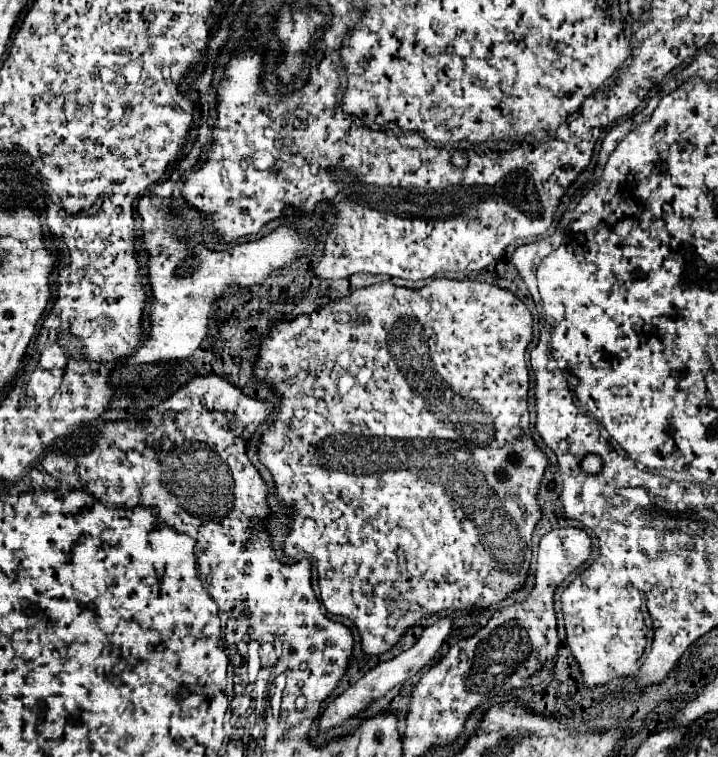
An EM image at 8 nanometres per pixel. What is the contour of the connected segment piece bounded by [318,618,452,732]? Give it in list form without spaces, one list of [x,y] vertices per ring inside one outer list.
[[[442,618],[442,620],[438,620],[436,624],[428,626],[428,628],[422,632],[422,636],[418,638],[418,642],[416,642],[410,650],[400,652],[400,654],[394,656],[392,660],[380,662],[376,668],[372,668],[370,672],[366,672],[354,686],[350,686],[348,690],[344,690],[340,696],[336,696],[336,698],[326,706],[324,714],[322,714],[320,720],[318,720],[318,730],[320,730],[320,732],[326,732],[326,730],[330,730],[330,728],[334,728],[334,726],[344,724],[346,720],[350,720],[350,718],[358,716],[360,712],[364,712],[364,710],[366,710],[372,702],[376,702],[378,698],[386,696],[388,690],[392,690],[394,686],[404,684],[408,678],[412,678],[414,674],[418,674],[418,670],[422,670],[422,668],[436,656],[436,652],[440,650],[440,646],[442,646],[444,640],[448,638],[450,630],[452,630],[452,620],[450,620],[450,618]]]

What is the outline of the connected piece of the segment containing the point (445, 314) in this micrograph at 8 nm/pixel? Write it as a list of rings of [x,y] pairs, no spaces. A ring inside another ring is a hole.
[[[436,278],[420,290],[398,288],[392,282],[376,282],[354,290],[350,296],[334,300],[330,306],[308,316],[300,314],[294,320],[280,322],[260,340],[260,354],[254,362],[254,378],[268,384],[282,396],[278,412],[272,414],[270,428],[260,436],[258,458],[272,474],[276,496],[280,500],[290,500],[294,508],[294,520],[284,542],[284,554],[292,560],[308,558],[316,562],[318,586],[326,610],[354,622],[366,654],[374,656],[392,650],[392,646],[410,628],[414,628],[422,616],[444,610],[484,610],[526,584],[532,530],[542,516],[536,496],[548,466],[546,454],[536,446],[528,432],[530,418],[526,402],[530,376],[524,356],[530,342],[530,310],[510,290],[486,282],[458,282],[446,278]],[[394,440],[400,450],[394,450]]]

